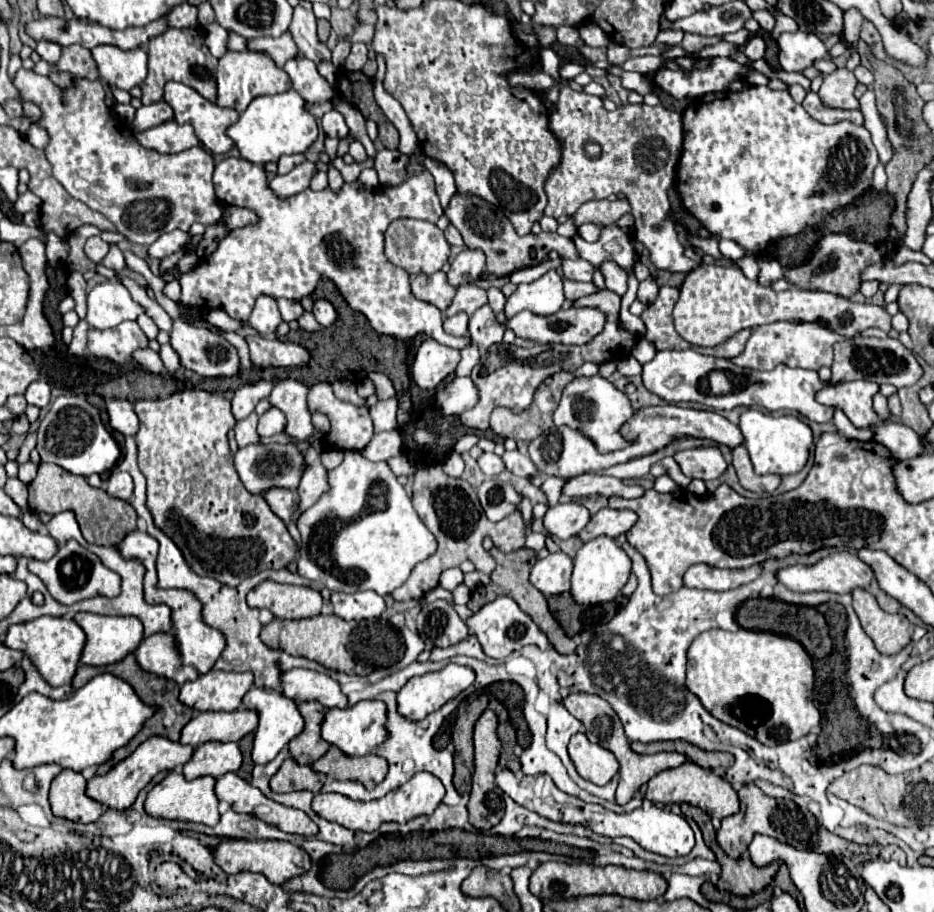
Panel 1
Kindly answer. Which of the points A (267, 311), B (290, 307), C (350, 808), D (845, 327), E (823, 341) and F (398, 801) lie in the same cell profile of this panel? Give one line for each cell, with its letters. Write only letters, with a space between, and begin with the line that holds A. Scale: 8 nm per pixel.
A
B
C F
D
E

